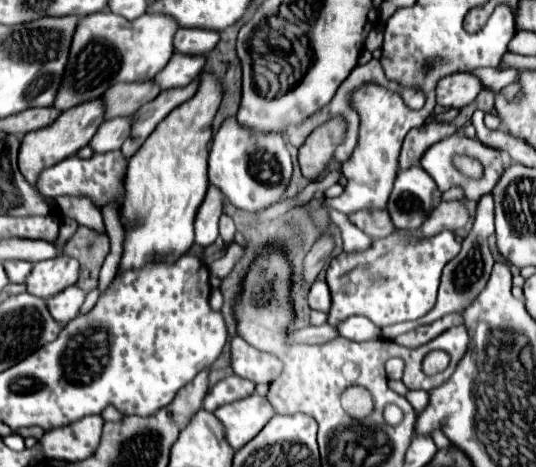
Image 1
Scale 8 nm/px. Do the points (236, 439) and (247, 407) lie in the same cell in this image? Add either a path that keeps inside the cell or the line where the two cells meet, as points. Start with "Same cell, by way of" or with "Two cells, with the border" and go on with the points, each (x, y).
Same cell, by way of (241, 425)

